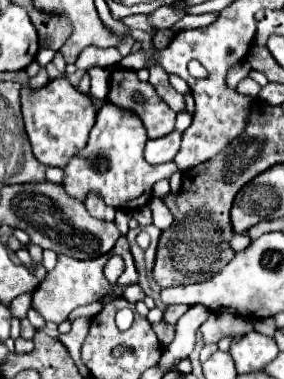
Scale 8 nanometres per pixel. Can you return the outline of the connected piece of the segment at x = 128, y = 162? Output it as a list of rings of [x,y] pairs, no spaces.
[[[106,103],[96,115],[96,125],[90,131],[88,145],[80,151],[80,155],[92,155],[92,157],[74,157],[64,167],[66,193],[84,201],[88,191],[98,191],[104,197],[106,205],[114,209],[122,209],[130,201],[140,199],[142,195],[150,197],[152,185],[160,179],[170,179],[178,171],[178,167],[174,161],[166,165],[150,165],[144,159],[144,145],[146,145],[146,129],[138,119],[138,115],[120,109],[112,103]]]

